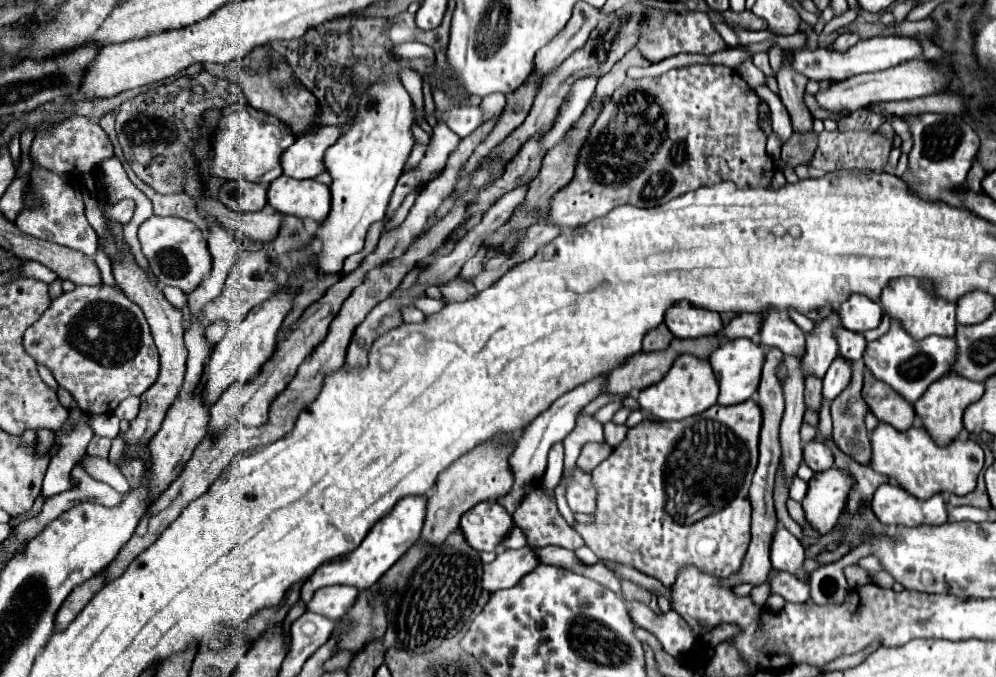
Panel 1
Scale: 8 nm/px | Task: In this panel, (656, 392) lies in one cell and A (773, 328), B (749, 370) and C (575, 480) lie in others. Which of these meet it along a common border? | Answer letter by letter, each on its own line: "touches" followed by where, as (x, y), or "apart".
A: apart
B: touches (715, 379)
C: apart

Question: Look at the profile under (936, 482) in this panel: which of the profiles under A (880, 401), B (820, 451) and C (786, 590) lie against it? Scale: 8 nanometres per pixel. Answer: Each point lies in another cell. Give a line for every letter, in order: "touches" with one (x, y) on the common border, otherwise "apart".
A: touches (895, 427)
B: apart
C: apart

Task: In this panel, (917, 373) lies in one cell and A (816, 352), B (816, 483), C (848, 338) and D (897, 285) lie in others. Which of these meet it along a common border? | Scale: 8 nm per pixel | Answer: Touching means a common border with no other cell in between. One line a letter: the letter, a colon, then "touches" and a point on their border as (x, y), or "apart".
A: apart
B: apart
C: touches (863, 350)
D: touches (920, 339)

